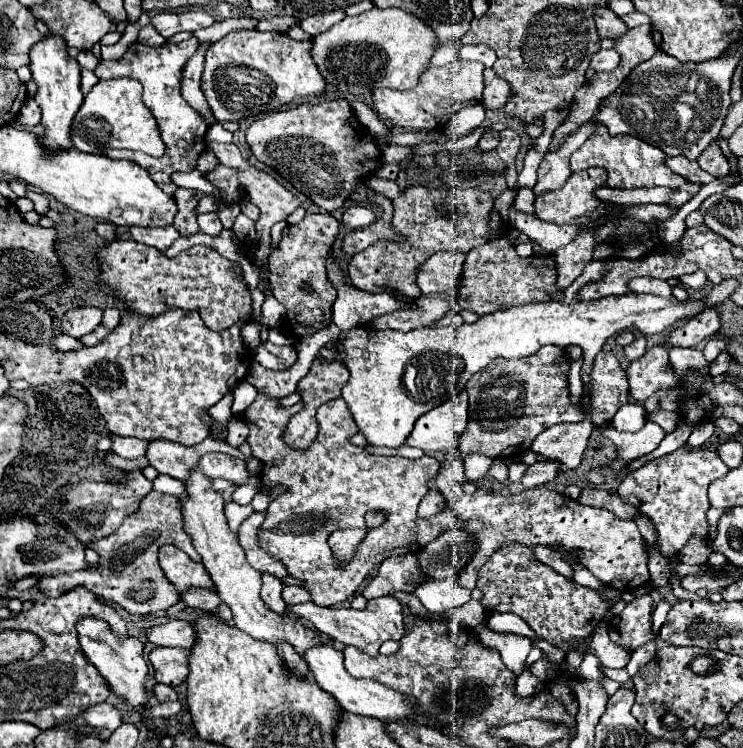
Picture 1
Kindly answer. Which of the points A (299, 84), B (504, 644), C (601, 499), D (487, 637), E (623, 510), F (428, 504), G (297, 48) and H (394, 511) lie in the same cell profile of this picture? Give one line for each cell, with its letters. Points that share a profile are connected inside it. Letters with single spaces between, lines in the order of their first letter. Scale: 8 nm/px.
A G
B D
C E
F
H

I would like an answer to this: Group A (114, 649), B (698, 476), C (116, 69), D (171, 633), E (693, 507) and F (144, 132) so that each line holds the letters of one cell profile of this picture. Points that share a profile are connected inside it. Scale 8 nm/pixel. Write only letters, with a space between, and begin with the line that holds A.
A
B E
C
D
F

